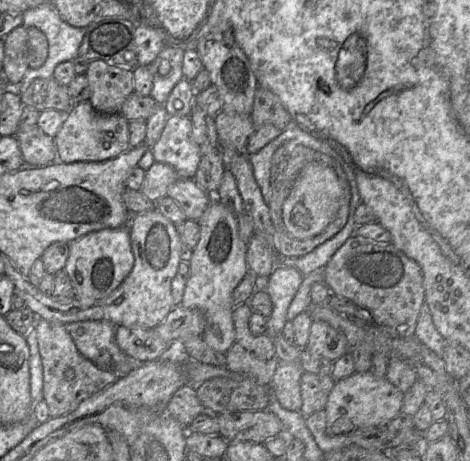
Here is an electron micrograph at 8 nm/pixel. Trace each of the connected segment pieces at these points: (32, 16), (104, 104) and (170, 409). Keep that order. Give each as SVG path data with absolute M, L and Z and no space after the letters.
M43 4L23 12L22 25L25 28L38 28L48 41L46 61L38 69L28 68L22 79L23 84L37 78L53 77L54 69L58 64L72 61L78 56L85 29L73 27L62 20L52 4Z
M94 60L85 75L90 87L88 101L97 112L119 113L124 101L134 93L133 69Z
M195 387L179 388L167 403L166 411L183 427L187 427L205 408L199 401Z

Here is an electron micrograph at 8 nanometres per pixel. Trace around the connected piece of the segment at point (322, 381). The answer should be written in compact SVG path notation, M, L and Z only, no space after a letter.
M304 372L301 377L302 407L300 413L309 416L324 409L336 381L330 375Z

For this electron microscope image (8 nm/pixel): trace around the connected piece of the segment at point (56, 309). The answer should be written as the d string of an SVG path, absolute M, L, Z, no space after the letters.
M157 209L132 214L129 221L129 234L134 256L134 265L130 274L110 295L91 305L83 304L76 298L69 302L58 302L51 296L44 295L30 283L28 278L22 276L5 254L1 253L4 275L13 282L14 293L25 301L26 306L37 318L62 324L100 320L111 322L115 326L154 328L163 322L174 307L171 284L181 261L181 237L177 226Z

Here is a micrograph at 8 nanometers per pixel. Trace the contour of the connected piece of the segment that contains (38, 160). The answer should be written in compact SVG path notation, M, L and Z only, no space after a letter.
M36 125L18 129L14 137L19 143L25 166L43 167L57 161L54 138Z

